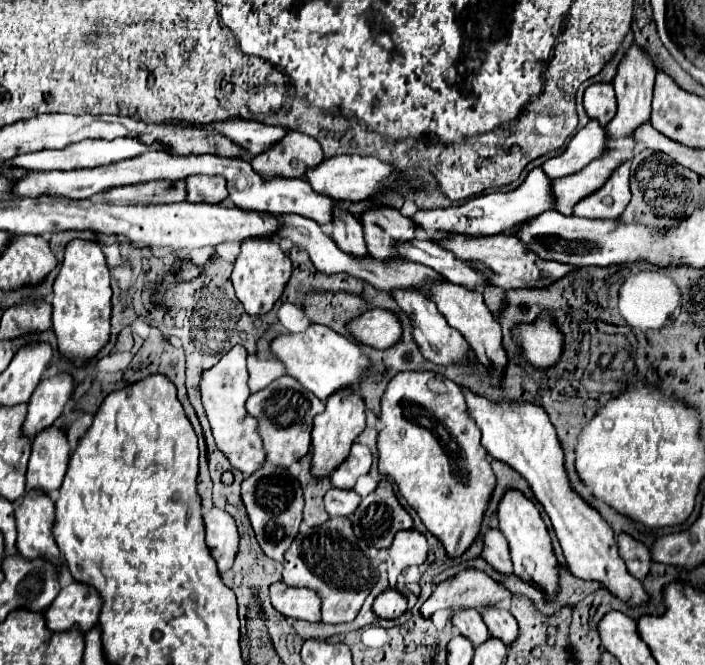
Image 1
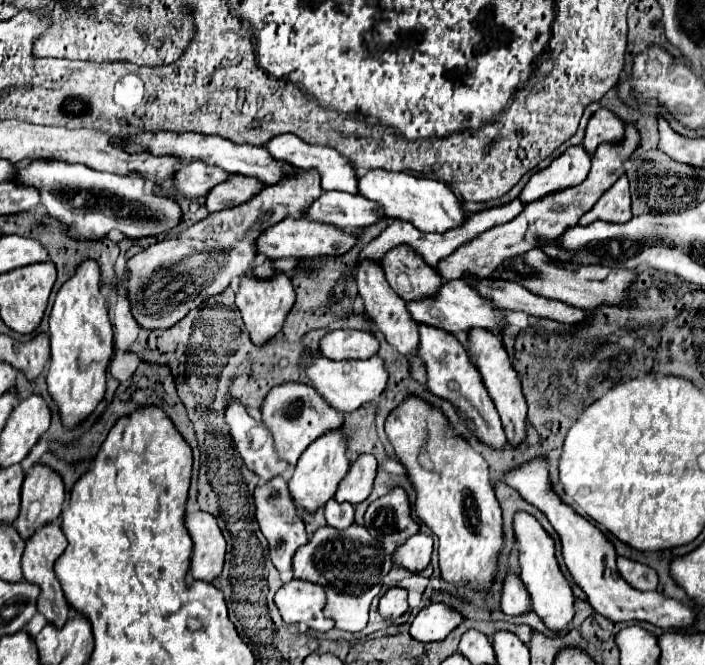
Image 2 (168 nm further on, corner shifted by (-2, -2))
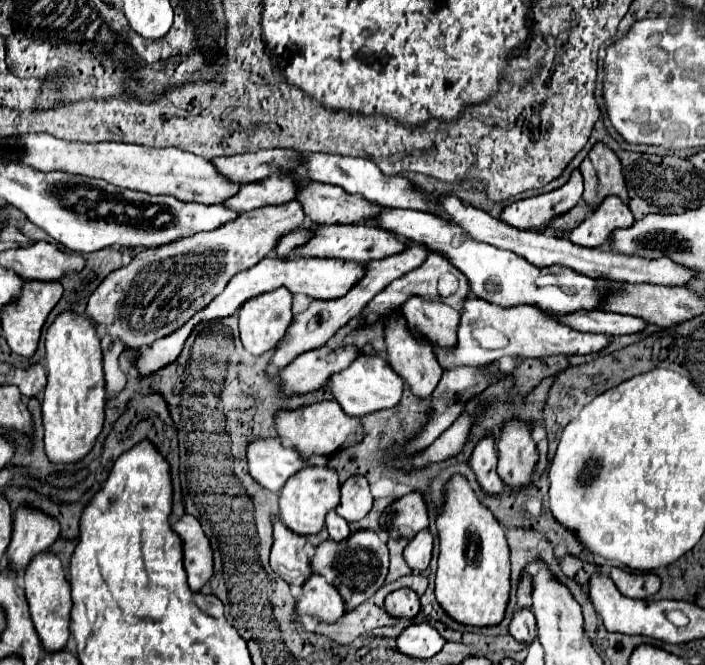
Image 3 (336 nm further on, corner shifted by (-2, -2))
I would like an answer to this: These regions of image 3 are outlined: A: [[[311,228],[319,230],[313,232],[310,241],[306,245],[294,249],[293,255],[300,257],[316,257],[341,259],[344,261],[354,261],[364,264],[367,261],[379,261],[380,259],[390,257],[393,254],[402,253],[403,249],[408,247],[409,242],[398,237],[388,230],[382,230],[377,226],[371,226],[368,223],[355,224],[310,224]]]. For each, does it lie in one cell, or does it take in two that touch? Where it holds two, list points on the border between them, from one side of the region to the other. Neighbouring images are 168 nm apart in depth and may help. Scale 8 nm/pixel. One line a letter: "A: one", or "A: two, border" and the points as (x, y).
A: one

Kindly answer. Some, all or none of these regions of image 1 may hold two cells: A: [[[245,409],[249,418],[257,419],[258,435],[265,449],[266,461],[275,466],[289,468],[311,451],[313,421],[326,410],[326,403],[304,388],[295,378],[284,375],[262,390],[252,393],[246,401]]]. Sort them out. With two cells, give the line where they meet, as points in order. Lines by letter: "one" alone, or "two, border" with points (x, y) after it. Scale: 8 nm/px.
A: one

